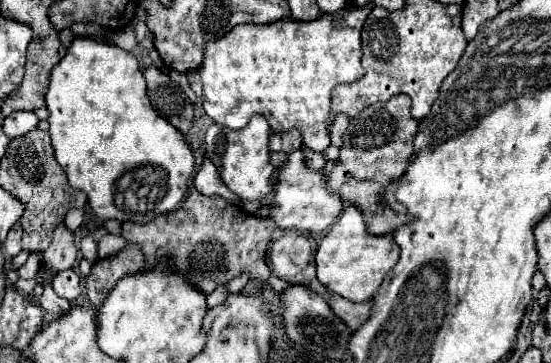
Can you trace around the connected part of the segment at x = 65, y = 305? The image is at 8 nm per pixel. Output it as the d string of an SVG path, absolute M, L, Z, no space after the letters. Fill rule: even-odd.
M46 271L46 273L44 273L44 293L40 295L38 302L46 311L62 315L62 313L66 313L66 311L72 307L72 303L70 303L68 299L62 299L62 297L58 297L58 295L54 293L54 289L52 289L53 277L54 273L52 273L52 271Z

